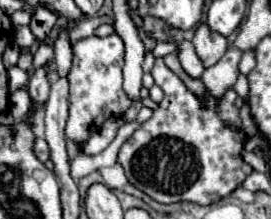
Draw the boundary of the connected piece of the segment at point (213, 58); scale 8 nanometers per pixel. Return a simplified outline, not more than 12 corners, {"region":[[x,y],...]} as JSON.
{"region":[[195,28],[191,42],[205,66],[213,66],[227,50],[227,38]]}

